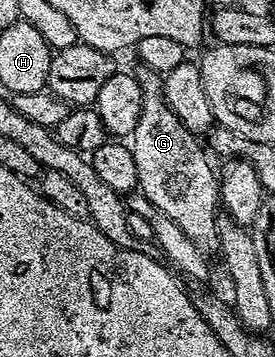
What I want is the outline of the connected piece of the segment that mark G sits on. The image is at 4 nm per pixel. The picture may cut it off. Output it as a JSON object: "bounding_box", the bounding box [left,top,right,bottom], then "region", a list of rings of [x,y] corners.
{"bounding_box":[129,66,219,257],"region":[[[144,66],[138,70],[135,76],[143,91],[142,109],[129,143],[136,162],[138,190],[177,223],[200,252],[209,257],[218,256],[219,215],[211,214],[211,177],[216,170],[210,165],[200,145],[202,142],[169,109],[163,97],[164,78]]]}

